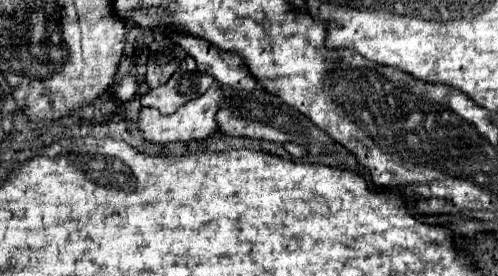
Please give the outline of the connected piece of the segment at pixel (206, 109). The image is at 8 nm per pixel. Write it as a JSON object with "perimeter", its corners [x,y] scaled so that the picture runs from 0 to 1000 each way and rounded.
{"perimeter":[[[426,312],[410,348],[382,362],[378,377],[369,377],[365,391],[357,391],[349,413],[321,413],[313,391],[285,391],[281,399],[281,471],[289,486],[293,507],[301,514],[373,514],[373,507],[398,507],[398,500],[414,500],[422,486],[430,486],[438,471],[438,442],[434,442],[434,399],[442,391],[442,319]]]}

